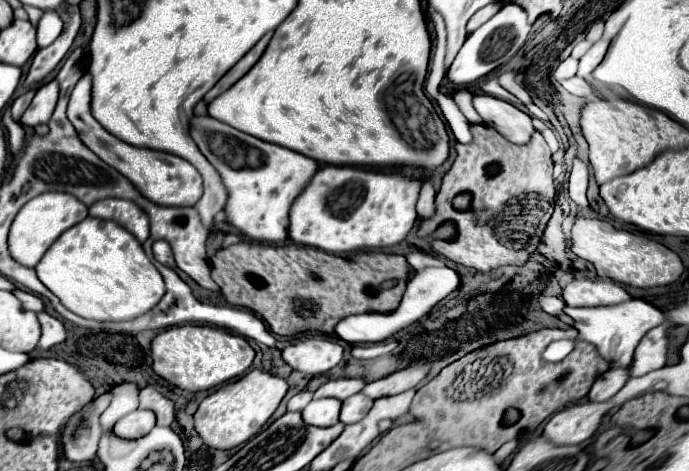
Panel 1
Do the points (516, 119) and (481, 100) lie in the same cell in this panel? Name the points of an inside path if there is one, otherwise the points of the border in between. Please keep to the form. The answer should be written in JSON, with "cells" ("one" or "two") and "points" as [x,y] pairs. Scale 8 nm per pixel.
{"cells":"one","points":[[498,110]]}

